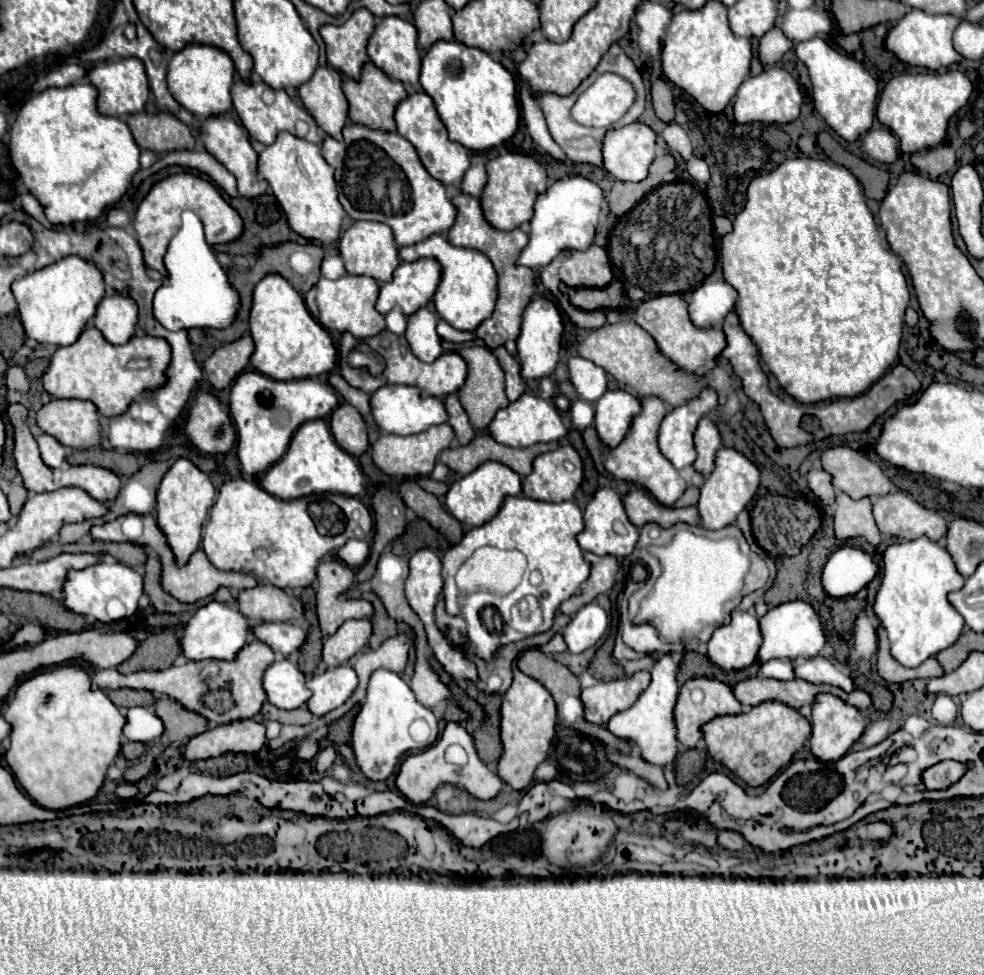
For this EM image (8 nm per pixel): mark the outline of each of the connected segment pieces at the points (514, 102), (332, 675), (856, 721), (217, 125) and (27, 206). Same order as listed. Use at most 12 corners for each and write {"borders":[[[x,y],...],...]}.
{"borders":[[[436,41],[420,83],[452,141],[486,151],[520,127],[514,75]],[[350,665],[312,675],[312,715],[338,709],[352,697],[358,677]],[[834,695],[812,707],[810,749],[838,761],[864,733],[862,713]],[[228,115],[200,125],[200,139],[236,177],[242,197],[258,197],[258,153]],[[30,193],[22,195],[22,209],[44,227],[52,227],[44,217],[44,207]]]}

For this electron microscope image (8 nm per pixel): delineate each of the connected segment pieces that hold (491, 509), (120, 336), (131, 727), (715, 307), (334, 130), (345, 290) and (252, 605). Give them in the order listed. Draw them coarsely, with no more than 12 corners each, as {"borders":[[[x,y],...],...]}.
{"borders":[[[486,461],[446,493],[446,507],[478,527],[522,493],[522,477]],[[120,293],[100,301],[94,325],[112,345],[134,335],[138,307]],[[132,707],[124,735],[130,741],[154,743],[164,723],[154,709]],[[704,281],[690,299],[698,327],[720,325],[734,307],[736,289]],[[320,65],[298,95],[318,127],[342,141],[348,101],[334,67]],[[322,277],[306,307],[328,331],[386,329],[372,277]],[[274,585],[240,591],[252,625],[304,617],[300,601]]]}

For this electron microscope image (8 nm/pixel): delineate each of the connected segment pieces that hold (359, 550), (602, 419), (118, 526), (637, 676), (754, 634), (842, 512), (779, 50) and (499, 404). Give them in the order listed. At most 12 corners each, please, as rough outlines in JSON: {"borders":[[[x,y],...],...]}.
{"borders":[[[350,539],[338,557],[350,567],[364,565],[368,543]],[[606,391],[596,403],[594,425],[602,443],[616,447],[640,397]],[[124,517],[92,527],[102,541],[132,541],[124,533]],[[650,671],[582,689],[594,725],[628,707],[650,685]],[[732,611],[708,641],[708,657],[732,671],[756,661],[758,617]],[[836,495],[838,539],[880,543],[872,501]],[[782,29],[760,39],[758,55],[764,65],[780,61],[792,41]],[[462,347],[458,391],[472,427],[484,431],[510,403],[504,371],[488,347]]]}

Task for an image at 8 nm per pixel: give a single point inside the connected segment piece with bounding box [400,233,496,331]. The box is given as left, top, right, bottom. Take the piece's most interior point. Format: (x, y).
(469, 293)

